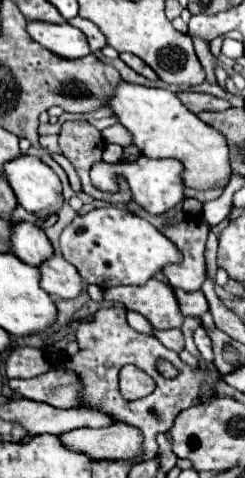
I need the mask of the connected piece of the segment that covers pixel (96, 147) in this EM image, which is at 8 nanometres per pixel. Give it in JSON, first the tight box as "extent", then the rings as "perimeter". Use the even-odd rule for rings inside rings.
{"extent":[60,120,130,204],"perimeter":[[[76,120],[76,122],[64,122],[60,130],[60,148],[62,154],[72,162],[76,168],[80,180],[82,180],[82,190],[88,196],[94,196],[104,202],[112,204],[126,204],[130,198],[124,196],[122,192],[118,194],[102,194],[96,190],[90,182],[90,166],[98,160],[102,160],[102,150],[104,150],[104,138],[102,134],[88,122]]]}

